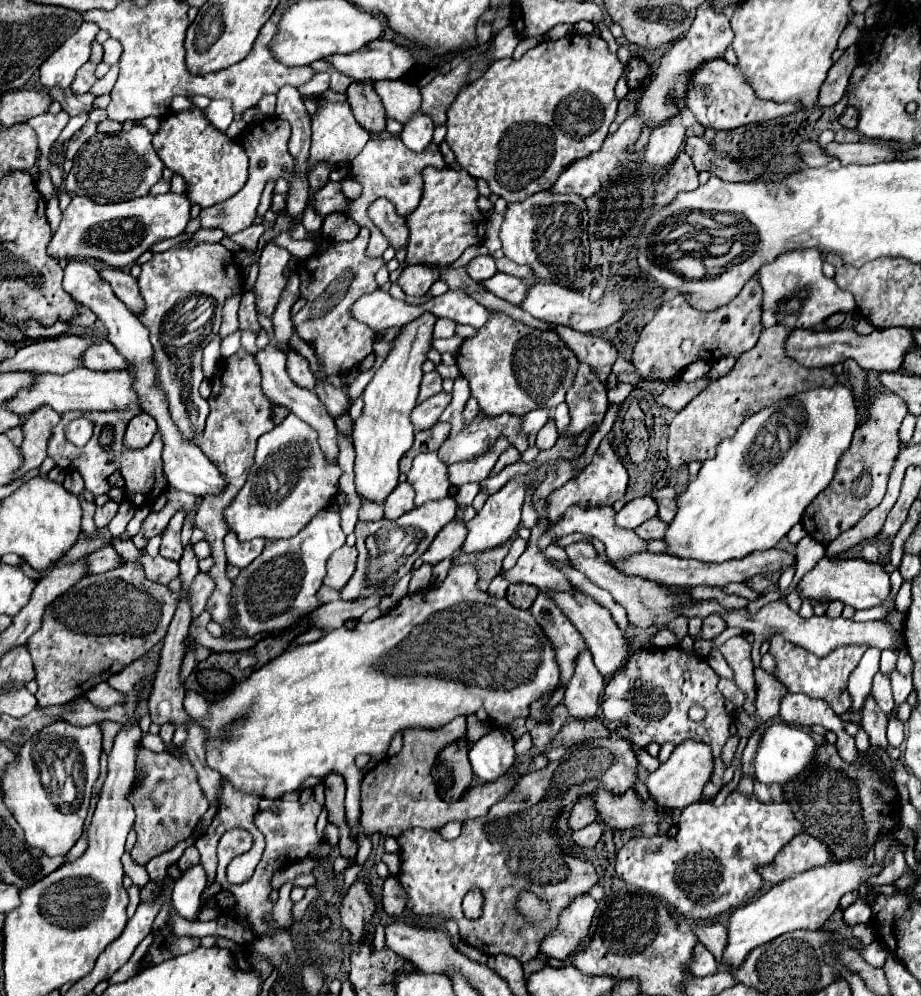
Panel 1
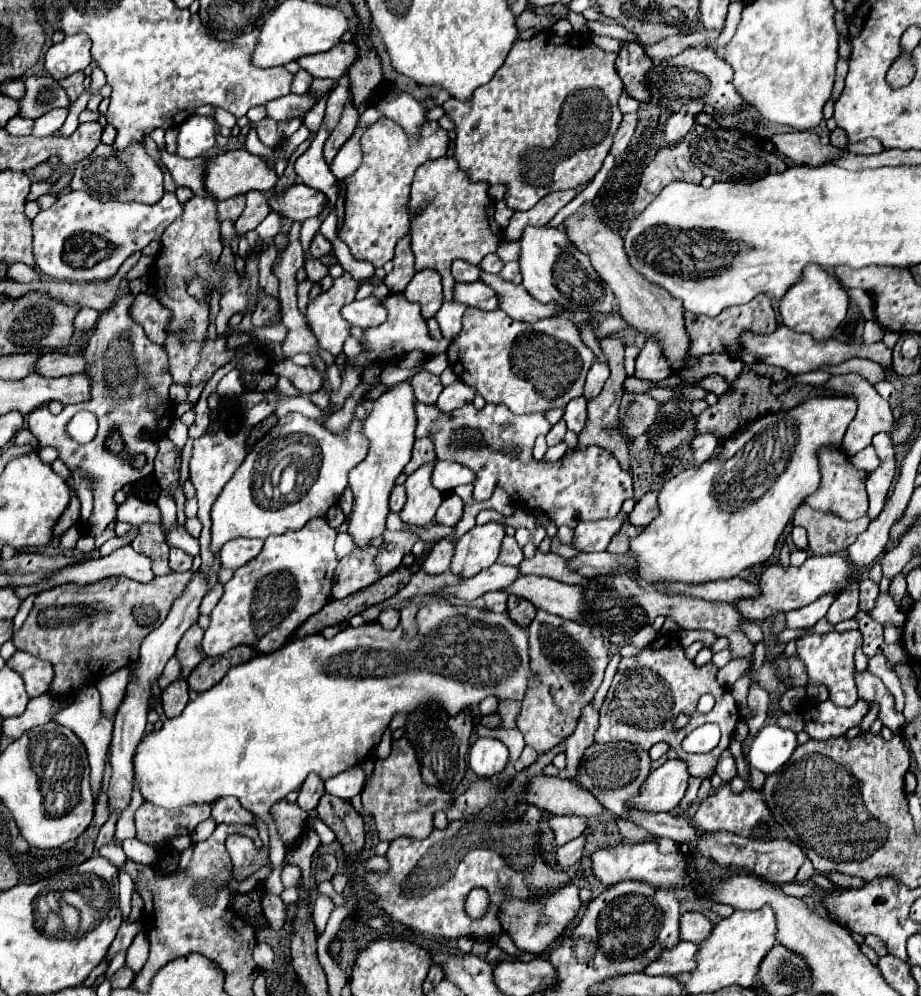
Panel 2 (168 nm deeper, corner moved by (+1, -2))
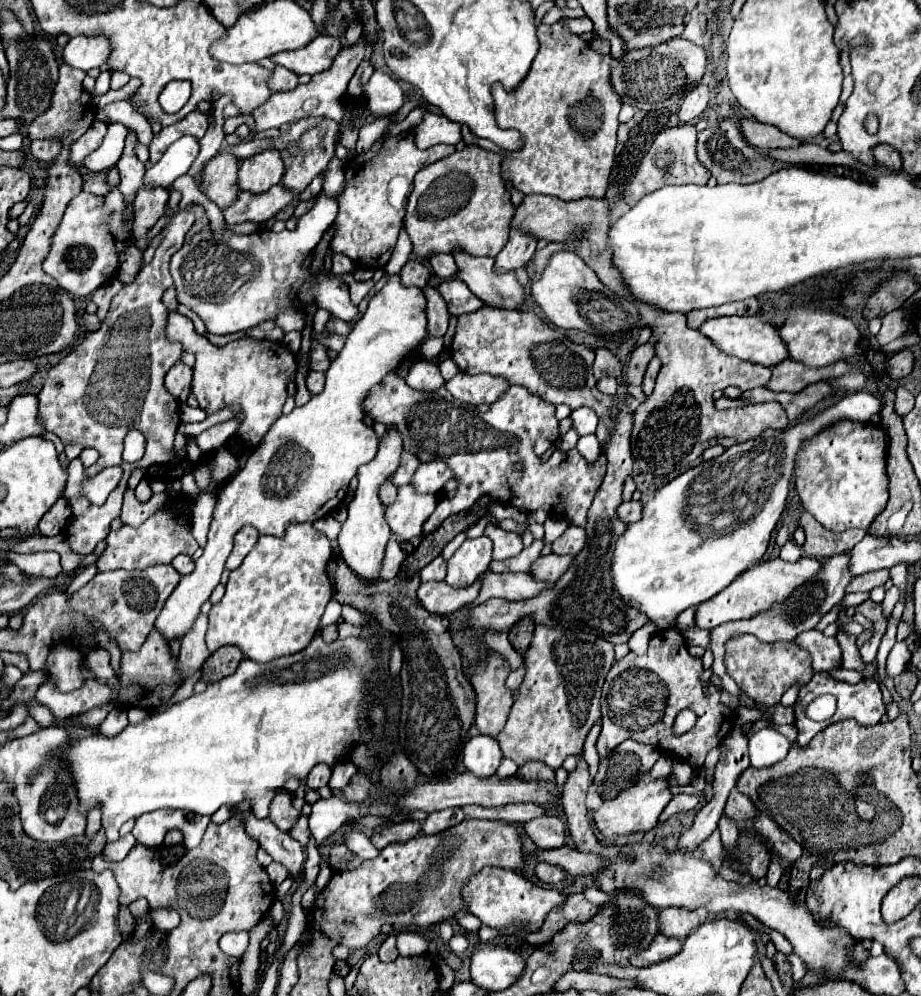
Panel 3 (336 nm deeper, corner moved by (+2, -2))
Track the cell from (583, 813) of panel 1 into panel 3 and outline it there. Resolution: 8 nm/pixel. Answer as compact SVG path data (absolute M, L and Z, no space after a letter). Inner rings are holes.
M539 816L525 824L525 832L541 850L553 850L565 846L565 824L559 816Z

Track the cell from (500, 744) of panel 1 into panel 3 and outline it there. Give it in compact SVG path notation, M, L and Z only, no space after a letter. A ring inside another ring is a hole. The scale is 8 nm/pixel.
M475 736L465 744L463 750L463 762L467 770L481 778L495 774L501 758L503 754L499 750L499 742L491 736Z

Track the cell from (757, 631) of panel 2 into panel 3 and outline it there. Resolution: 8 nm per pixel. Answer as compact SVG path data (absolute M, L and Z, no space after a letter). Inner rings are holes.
M809 630L793 640L799 648L807 650L811 656L813 672L829 672L841 662L841 650L835 638L825 636L819 630Z

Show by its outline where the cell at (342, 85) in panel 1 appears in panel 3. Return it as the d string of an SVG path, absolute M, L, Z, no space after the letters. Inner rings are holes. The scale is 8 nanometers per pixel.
M323 118L301 136L301 150L281 180L287 188L303 192L307 184L327 168L329 160L335 156L337 128L339 124L335 120Z

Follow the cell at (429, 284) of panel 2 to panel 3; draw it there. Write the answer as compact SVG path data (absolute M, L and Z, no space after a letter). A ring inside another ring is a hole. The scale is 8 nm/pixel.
M427 284L423 288L423 294L427 298L427 308L425 308L425 314L427 314L427 320L429 320L429 336L443 336L447 332L447 326L449 326L449 312L447 312L447 304L445 300L441 298L439 290L431 284Z

